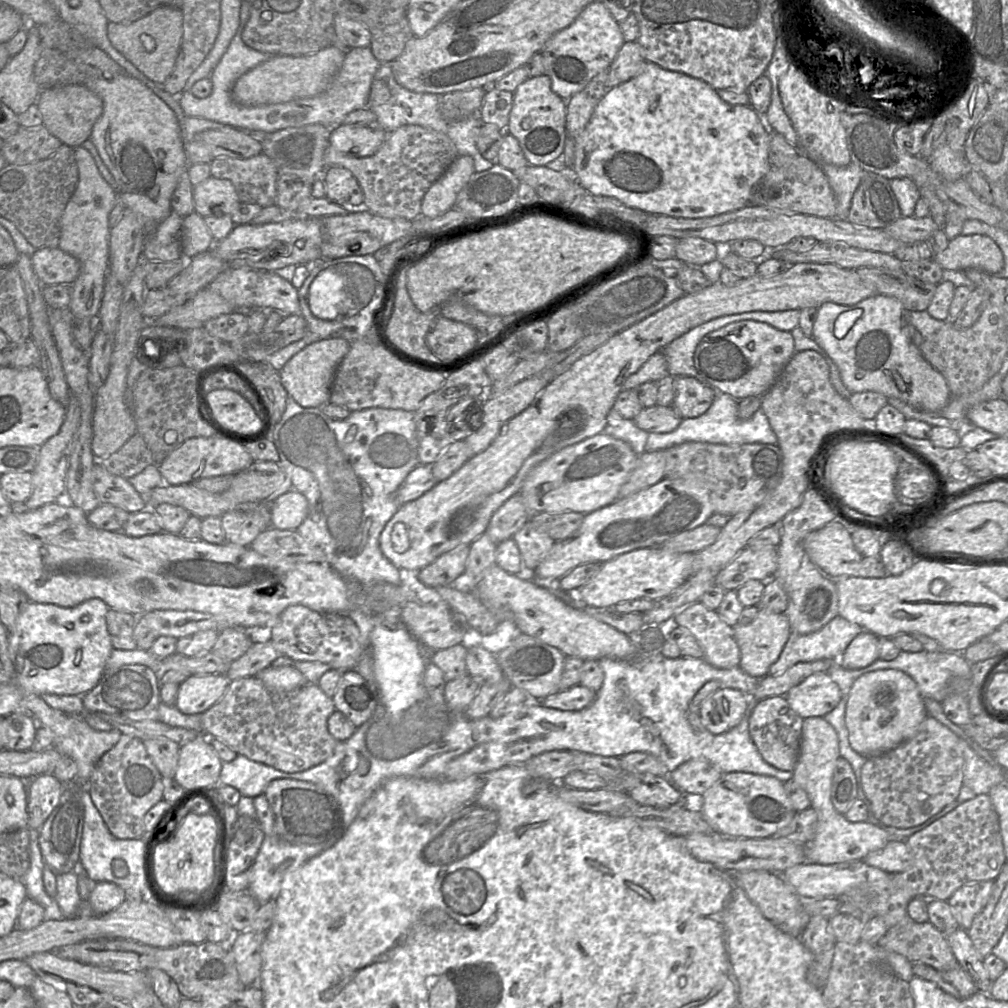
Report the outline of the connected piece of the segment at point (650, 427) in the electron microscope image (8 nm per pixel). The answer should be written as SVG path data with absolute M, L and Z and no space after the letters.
M655 405L643 408L633 421L648 433L669 433L679 426L682 418L672 406Z

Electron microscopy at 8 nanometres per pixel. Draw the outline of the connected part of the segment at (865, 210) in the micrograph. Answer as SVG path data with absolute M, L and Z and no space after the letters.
M865 171L853 195L847 220L856 226L885 229L900 217L889 179Z

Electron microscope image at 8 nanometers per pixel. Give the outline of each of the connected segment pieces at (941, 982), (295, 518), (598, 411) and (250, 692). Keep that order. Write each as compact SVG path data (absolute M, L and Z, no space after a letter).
M913 963L914 976L936 984L953 997L964 1000L978 992L973 981L961 968L949 971L939 971L924 963Z
M297 490L283 491L269 501L270 526L296 530L308 515L308 501Z
M809 262L790 265L787 270L774 276L764 277L757 273L753 277L741 279L734 286L725 286L718 281L698 293L684 294L653 315L616 333L605 344L578 359L567 371L549 382L527 409L510 419L485 451L472 456L450 477L437 483L419 498L400 505L381 532L379 541L382 553L400 569L403 583L406 574L417 572L443 553L460 544L470 545L485 533L492 515L510 497L520 492L524 480L535 466L565 447L602 433L607 415L627 378L636 373L652 355L692 328L718 317L745 312L801 311L810 307L818 308L826 302L850 306L876 294L878 292L875 287L870 282L865 282L854 269Z
M255 676L242 677L231 680L224 695L213 706L201 713L202 731L210 738L216 738L229 746L237 754L244 755L250 760L260 762L275 769L284 772L300 772L307 770L310 767L320 764L327 758L333 755L335 748L339 744L339 740L334 738L327 727L329 716L336 710L332 697L327 696L318 684L306 684L299 688L290 691L278 691L276 689L266 686L260 679Z

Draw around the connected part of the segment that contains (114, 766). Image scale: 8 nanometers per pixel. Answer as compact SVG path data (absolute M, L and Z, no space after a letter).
M122 734L118 742L98 760L87 785L94 805L111 834L118 839L142 838L145 814L163 799L162 775L143 740L127 734Z

